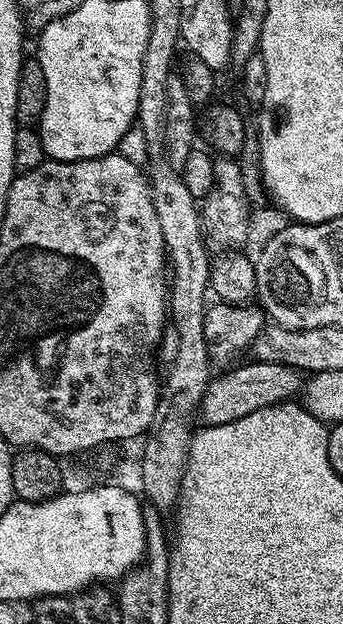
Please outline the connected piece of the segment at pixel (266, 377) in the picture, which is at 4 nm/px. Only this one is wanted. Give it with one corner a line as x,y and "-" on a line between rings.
258,360
250,361
244,361
220,373
223,374
220,378
218,375
207,385
203,402
197,411
198,421
201,420
203,426
233,424
233,420
241,420
241,416
249,416
249,412
257,412
257,408
269,408
290,402
302,391
305,382
300,371
294,367

